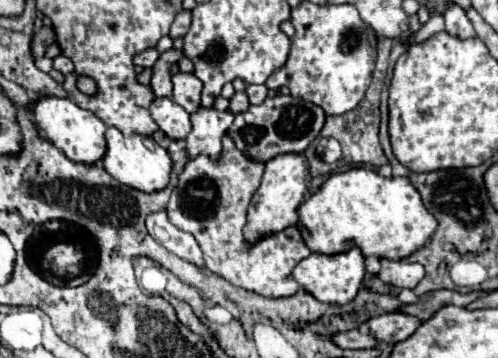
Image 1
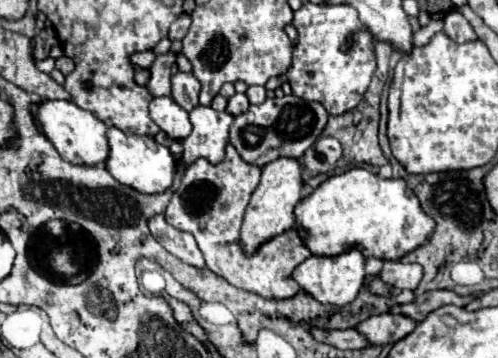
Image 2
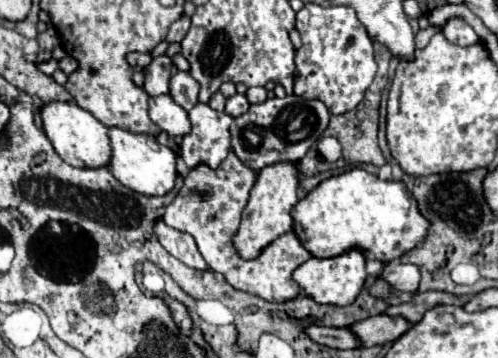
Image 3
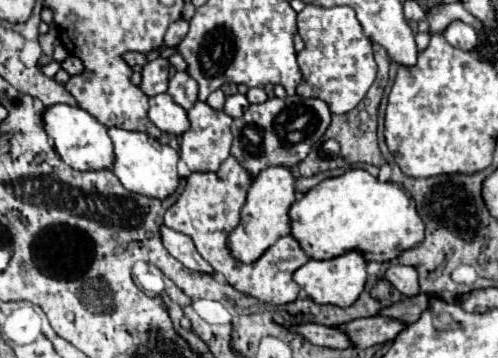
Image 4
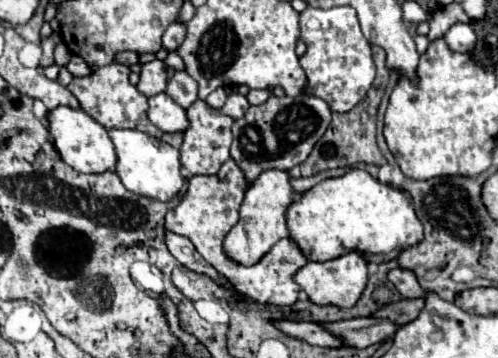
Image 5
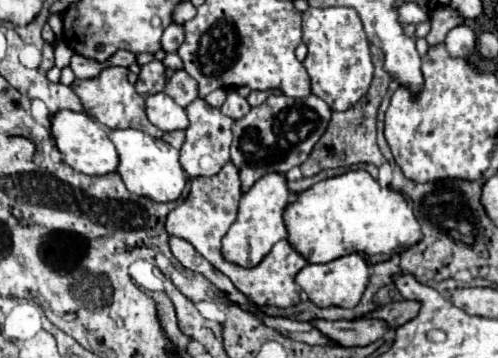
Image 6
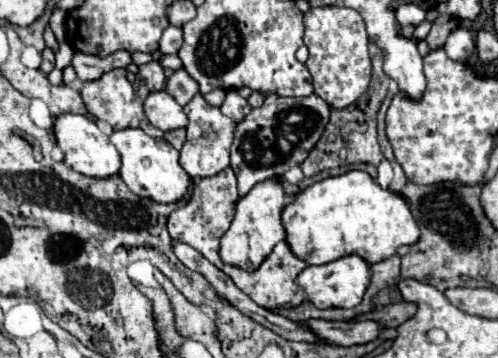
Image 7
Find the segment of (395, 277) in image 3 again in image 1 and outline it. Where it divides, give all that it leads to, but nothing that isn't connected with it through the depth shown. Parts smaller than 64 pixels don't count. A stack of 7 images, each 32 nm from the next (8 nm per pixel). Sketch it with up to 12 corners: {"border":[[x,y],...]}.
{"border":[[380,258],[378,278],[414,288],[424,276],[422,264]]}

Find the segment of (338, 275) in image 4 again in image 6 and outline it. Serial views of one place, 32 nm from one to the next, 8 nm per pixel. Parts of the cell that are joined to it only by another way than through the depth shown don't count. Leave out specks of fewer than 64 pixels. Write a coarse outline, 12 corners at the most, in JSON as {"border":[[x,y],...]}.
{"border":[[360,254],[306,264],[296,284],[320,308],[354,308],[366,290]]}

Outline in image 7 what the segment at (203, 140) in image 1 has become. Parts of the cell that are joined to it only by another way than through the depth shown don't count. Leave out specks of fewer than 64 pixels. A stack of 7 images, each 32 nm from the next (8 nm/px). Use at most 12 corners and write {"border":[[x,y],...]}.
{"border":[[200,94],[186,106],[180,164],[190,178],[230,164],[236,122]]}

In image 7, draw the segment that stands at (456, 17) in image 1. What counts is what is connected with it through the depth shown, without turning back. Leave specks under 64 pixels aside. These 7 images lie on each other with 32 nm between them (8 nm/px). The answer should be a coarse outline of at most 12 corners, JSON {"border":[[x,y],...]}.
{"border":[[456,28],[444,44],[452,60],[466,62],[474,52],[474,36],[468,28]]}

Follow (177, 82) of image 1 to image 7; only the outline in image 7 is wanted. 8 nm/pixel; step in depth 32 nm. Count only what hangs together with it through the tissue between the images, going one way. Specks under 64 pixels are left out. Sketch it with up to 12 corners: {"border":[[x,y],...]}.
{"border":[[176,70],[164,88],[180,106],[198,92],[196,80]]}

